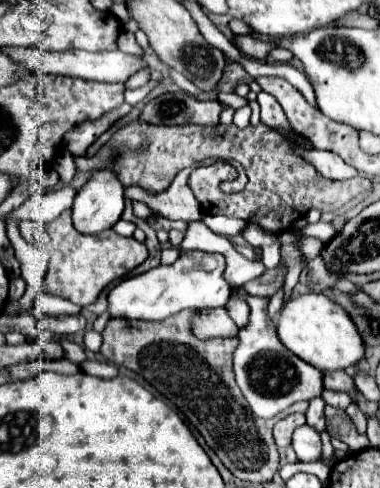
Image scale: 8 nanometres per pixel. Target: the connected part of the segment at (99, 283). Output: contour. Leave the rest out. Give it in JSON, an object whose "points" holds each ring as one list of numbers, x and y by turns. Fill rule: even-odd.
{"points":[[61,212,53,222,39,224,33,220,23,220,19,224,21,236,35,248,41,248,49,254,47,266,47,280,45,290,51,296,65,298,77,306,87,306,95,302,99,292,111,284,113,280,121,278,123,274,131,272,147,258,145,244,137,242,135,238,119,236,113,230,103,230,103,234,79,234,71,224,71,212]]}

